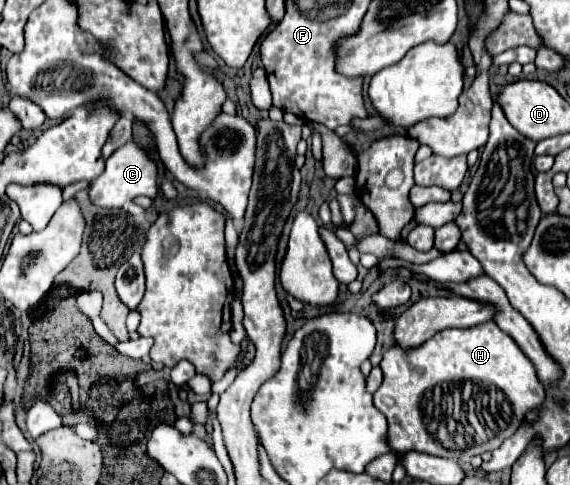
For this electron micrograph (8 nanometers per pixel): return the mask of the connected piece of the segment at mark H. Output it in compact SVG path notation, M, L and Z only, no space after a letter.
M494 321L466 329L444 329L420 347L402 349L400 345L392 345L386 349L380 369L384 383L372 401L388 419L386 441L390 441L396 453L414 449L436 457L460 459L464 453L482 455L484 451L494 451L504 439L518 431L526 413L544 401L544 387L536 377L534 365Z

